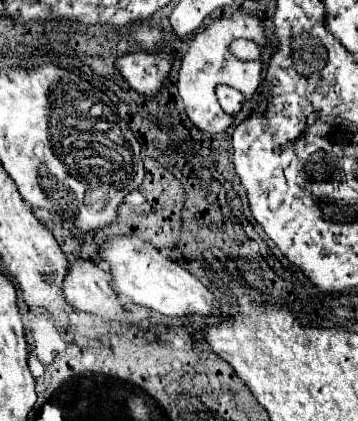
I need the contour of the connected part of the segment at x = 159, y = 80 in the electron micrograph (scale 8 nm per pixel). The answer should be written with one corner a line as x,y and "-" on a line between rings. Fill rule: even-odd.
167,49
159,51
157,55
139,51
115,61
125,81
141,95
155,95
161,89
171,69
171,63
173,63
173,55

